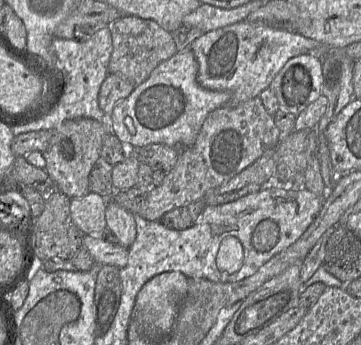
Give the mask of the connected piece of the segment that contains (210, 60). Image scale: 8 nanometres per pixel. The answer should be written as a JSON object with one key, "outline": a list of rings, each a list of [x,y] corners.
{"outline":[[[247,21],[238,22],[235,24],[225,26],[223,28],[205,32],[190,45],[190,50],[194,53],[194,56],[198,64],[197,81],[202,87],[206,89],[229,92],[232,95],[233,99],[226,106],[237,106],[254,97],[259,97],[260,93],[271,85],[274,77],[279,73],[279,71],[284,67],[284,65],[287,63],[289,59],[302,54],[312,54],[315,55],[316,57],[322,57],[324,54],[327,53],[329,49],[342,49],[342,48],[334,48],[325,44],[321,44],[312,38],[305,37],[295,32],[289,32],[262,23],[252,23]]]}

